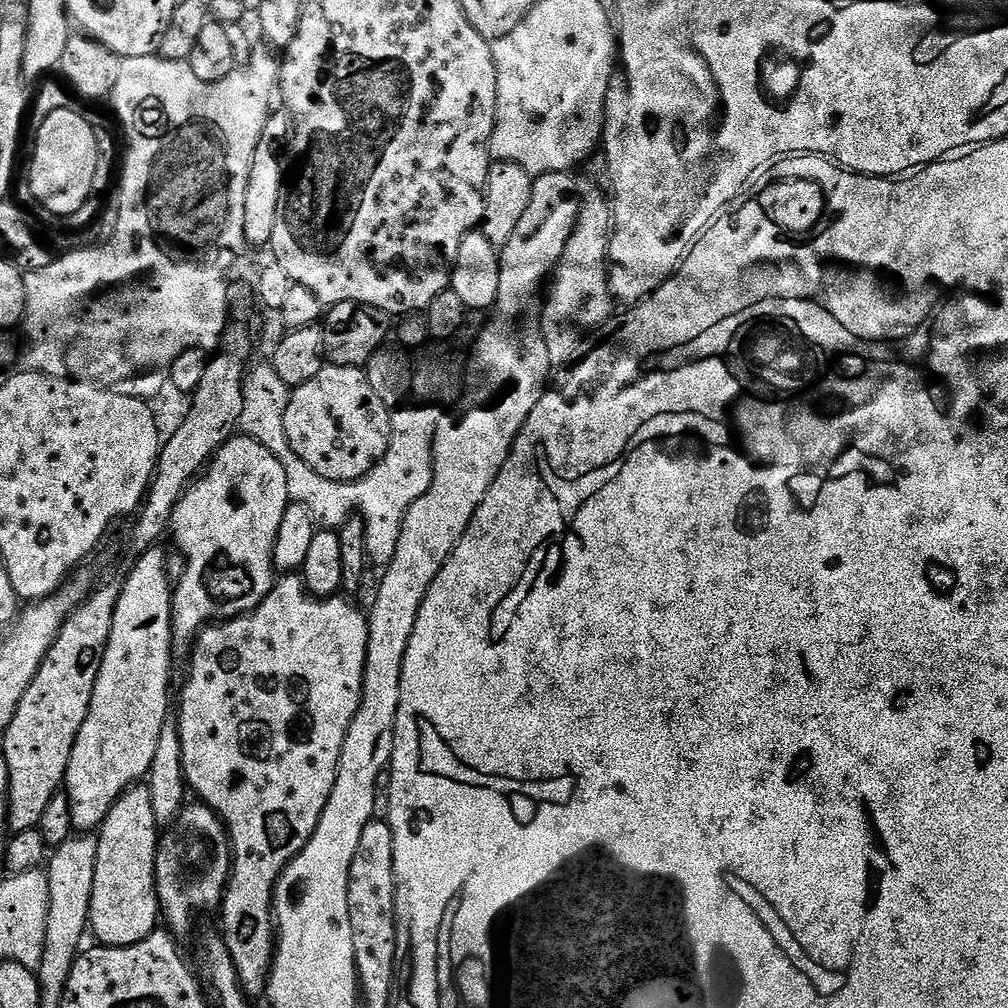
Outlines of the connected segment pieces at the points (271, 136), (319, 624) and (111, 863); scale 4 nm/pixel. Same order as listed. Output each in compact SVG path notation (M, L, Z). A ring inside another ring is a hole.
M276 111L269 115L266 126L262 130L262 138L258 138L258 146L254 146L254 158L250 162L250 183L246 185L244 238L251 247L253 244L256 248L272 243L274 222L278 222L278 202L286 183L286 164L282 157L292 135L292 126L287 112Z
M288 574L284 581L277 583L272 592L251 612L231 620L213 623L197 635L191 649L192 665L188 668L188 677L184 680L184 689L180 692L180 746L182 766L187 787L197 792L203 801L226 825L230 851L232 853L232 870L228 877L228 886L224 890L222 913L224 912L224 945L230 950L234 970L240 979L244 995L256 998L265 991L270 969L274 959L274 913L272 910L272 893L280 871L297 856L314 834L320 821L322 810L332 793L336 781L336 771L340 765L340 755L350 722L360 705L364 693L364 667L368 653L368 618L359 612L348 600L341 598L317 598L311 595L299 575Z
M133 786L123 792L98 829L98 856L88 922L91 935L96 935L101 945L125 948L157 931L161 914L154 883L158 851L156 831L158 825L147 786Z

